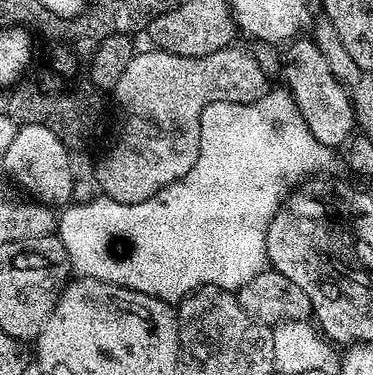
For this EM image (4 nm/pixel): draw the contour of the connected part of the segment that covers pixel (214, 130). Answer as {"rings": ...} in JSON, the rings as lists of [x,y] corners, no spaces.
{"rings":[[[269,91],[264,94],[262,99],[258,99],[249,105],[239,105],[229,101],[211,101],[202,111],[202,119],[200,120],[200,154],[194,163],[194,167],[190,167],[190,171],[185,177],[178,179],[173,185],[167,185],[165,189],[158,191],[153,197],[142,203],[123,205],[109,197],[97,195],[93,201],[84,201],[81,205],[76,205],[77,203],[69,204],[59,214],[58,236],[61,243],[66,247],[69,266],[81,277],[93,277],[99,281],[121,285],[127,289],[138,291],[142,295],[157,297],[169,303],[179,302],[187,297],[192,290],[201,287],[215,287],[220,291],[235,291],[241,289],[246,283],[250,283],[250,279],[254,279],[259,273],[265,272],[268,265],[266,235],[274,215],[301,181],[331,170],[328,168],[332,165],[332,153],[333,150],[329,146],[322,144],[314,137],[306,119],[298,111],[296,100],[287,91],[281,91],[281,93]]]}

